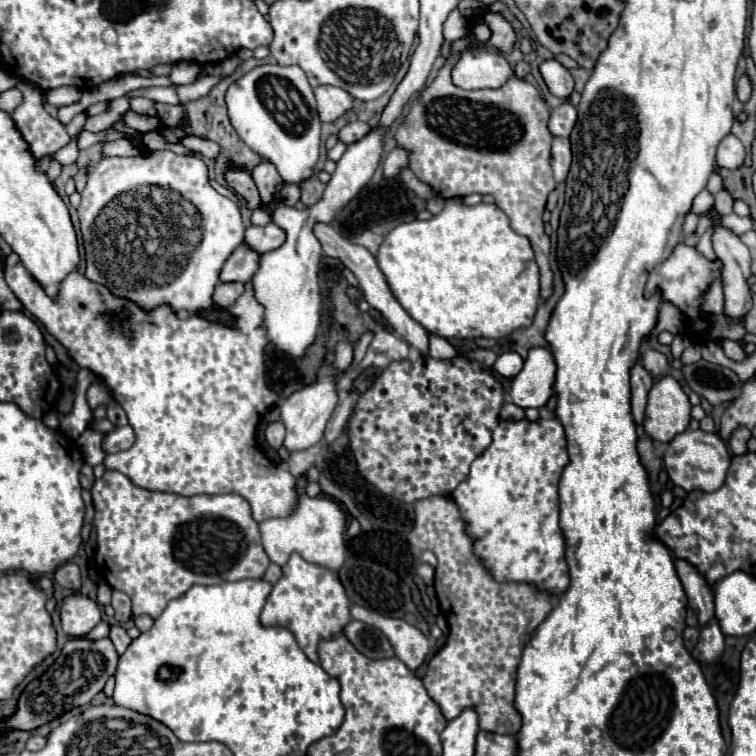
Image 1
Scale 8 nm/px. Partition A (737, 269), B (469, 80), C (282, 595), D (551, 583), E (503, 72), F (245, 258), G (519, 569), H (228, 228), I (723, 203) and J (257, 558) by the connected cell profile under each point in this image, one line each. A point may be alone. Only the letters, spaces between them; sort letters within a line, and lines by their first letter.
A
B E
C
D G
F
H
I
J

